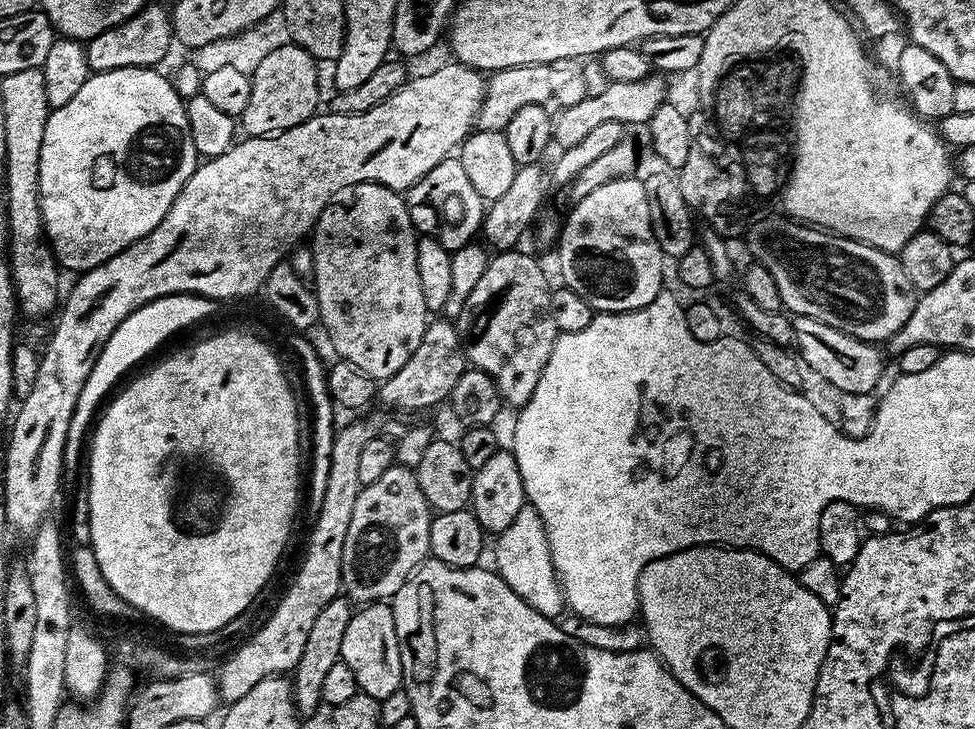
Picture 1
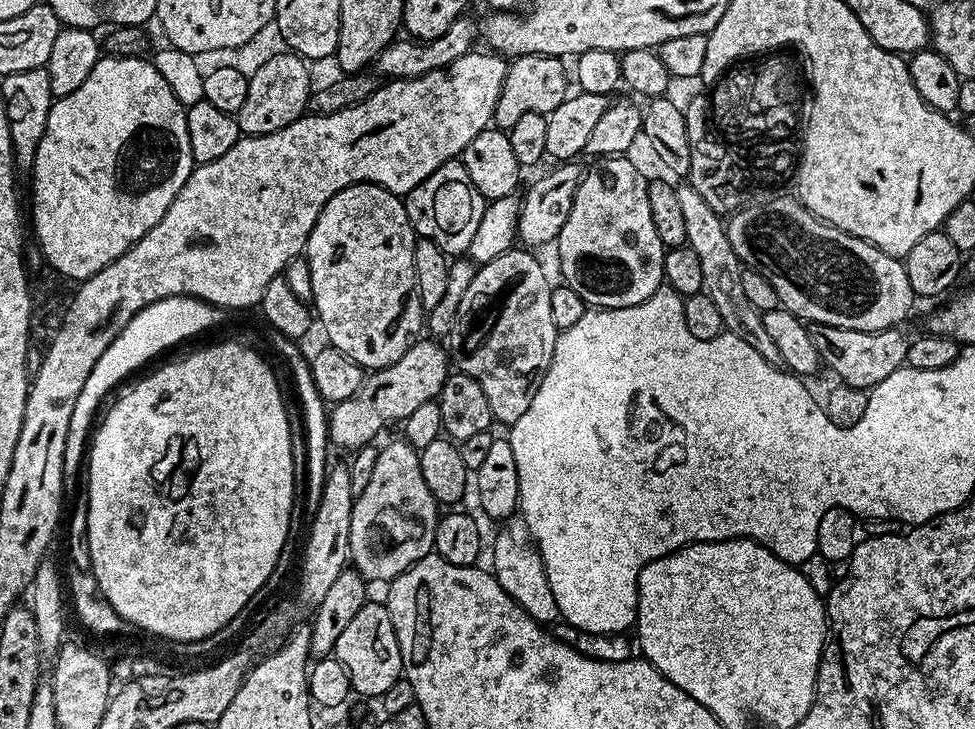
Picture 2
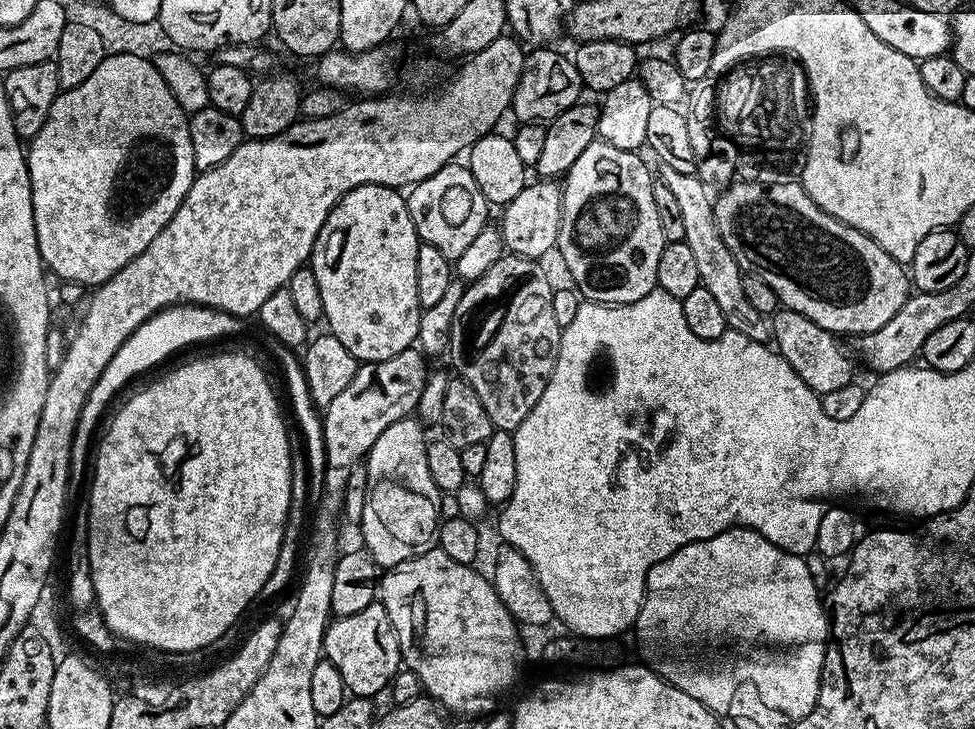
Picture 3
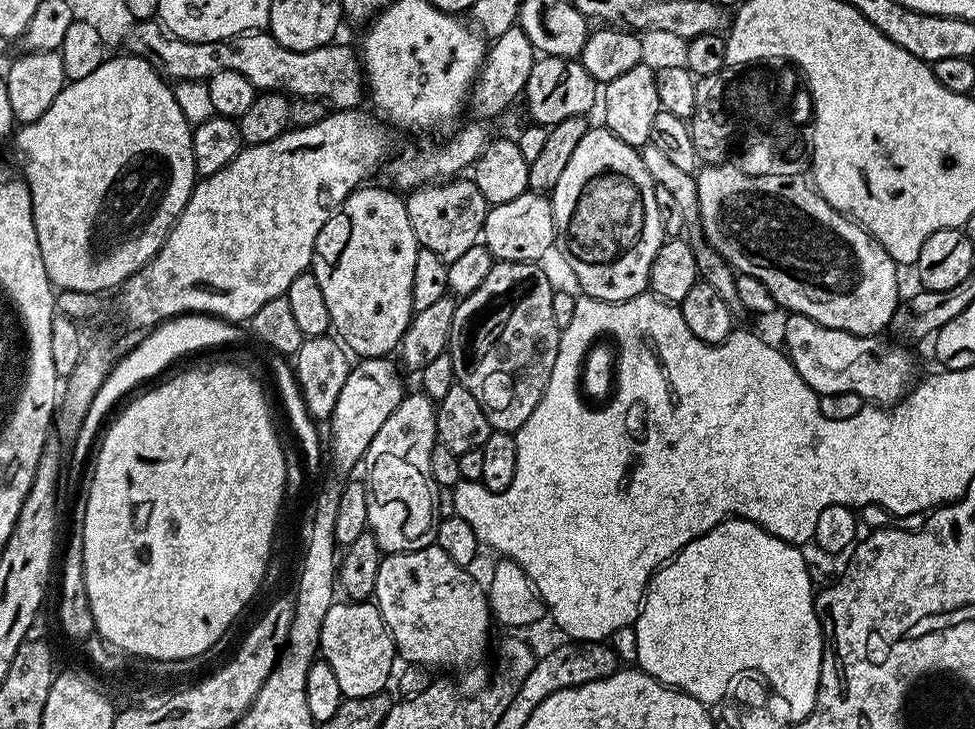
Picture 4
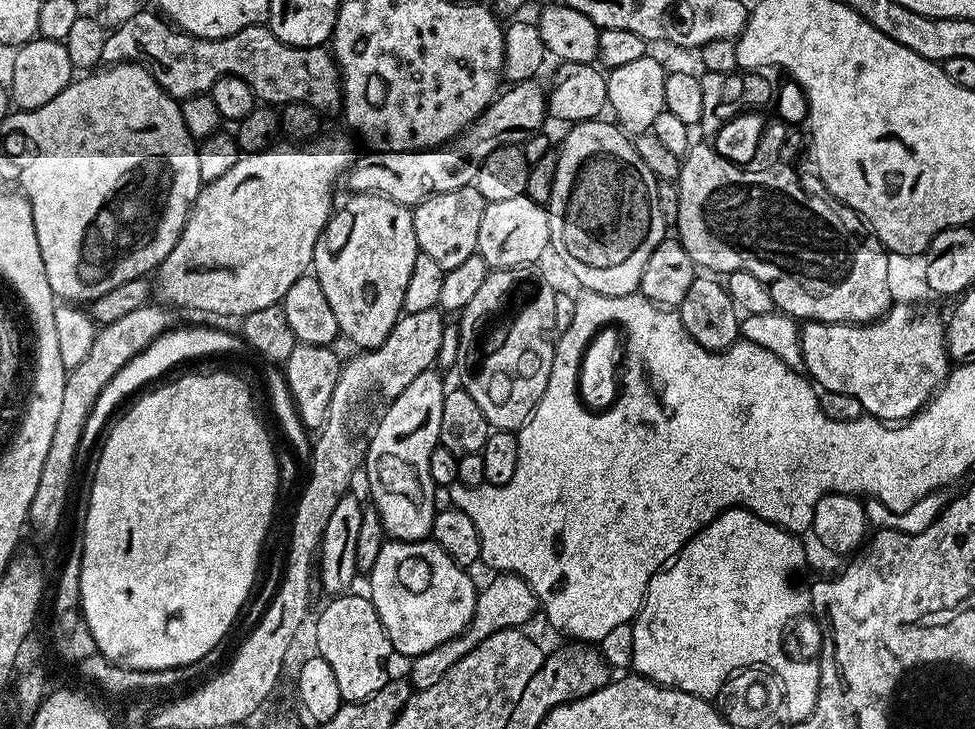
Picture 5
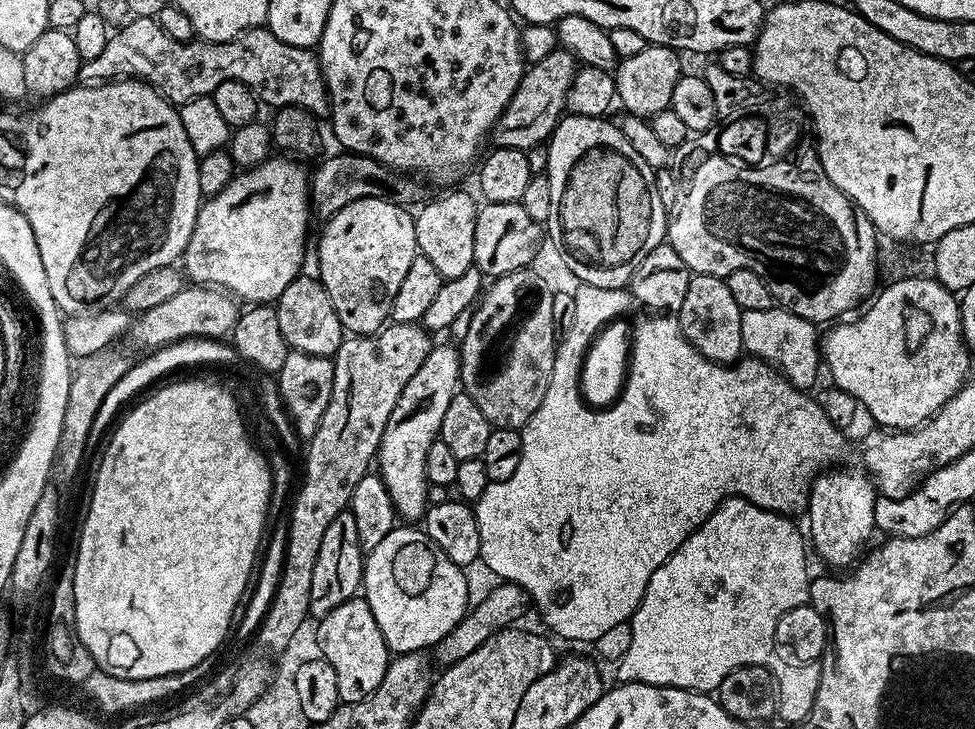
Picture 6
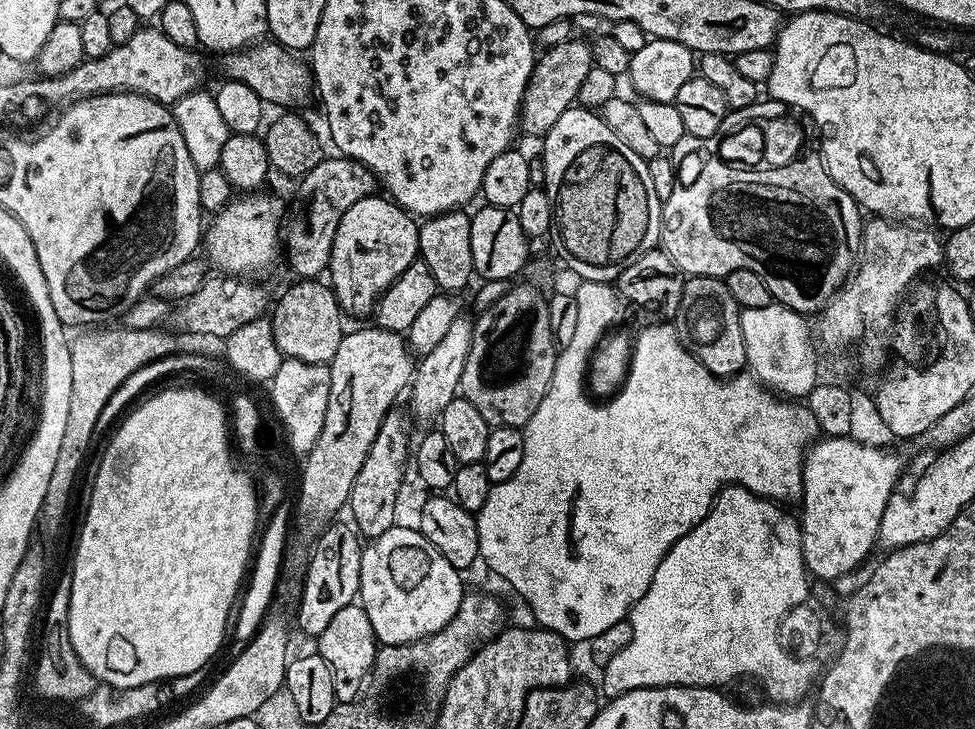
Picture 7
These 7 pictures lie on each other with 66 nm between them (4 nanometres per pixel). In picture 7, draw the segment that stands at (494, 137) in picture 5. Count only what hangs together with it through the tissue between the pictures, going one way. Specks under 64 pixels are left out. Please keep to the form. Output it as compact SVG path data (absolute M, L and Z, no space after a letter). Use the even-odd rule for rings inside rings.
M569 38L566 42L558 42L552 48L544 48L536 57L536 64L528 79L524 97L520 103L518 128L528 136L542 138L562 118L566 109L577 103L582 82L594 67L594 48L584 40ZM328 154L312 170L299 177L296 185L296 201L290 204L282 228L282 248L286 260L288 256L293 277L316 278L328 267L334 234L338 230L338 222L342 222L342 214L346 214L354 202L377 195L378 181L371 170L362 166L362 162L348 156Z

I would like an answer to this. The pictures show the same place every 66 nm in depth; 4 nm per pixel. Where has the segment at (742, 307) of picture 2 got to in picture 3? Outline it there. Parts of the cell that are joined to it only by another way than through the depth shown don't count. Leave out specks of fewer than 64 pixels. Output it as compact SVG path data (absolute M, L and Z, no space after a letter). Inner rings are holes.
M661 167L659 171L659 179L674 193L674 199L677 200L678 207L680 207L686 231L683 241L690 246L693 257L697 261L701 287L710 291L710 294L717 299L718 306L721 307L722 314L725 315L731 331L744 334L759 344L769 343L771 341L771 325L767 317L747 301L742 287L743 269L718 232L717 222L714 218L714 196L713 193L708 193L711 192L709 185L705 184L696 174L681 174L678 170L670 170L665 167Z

